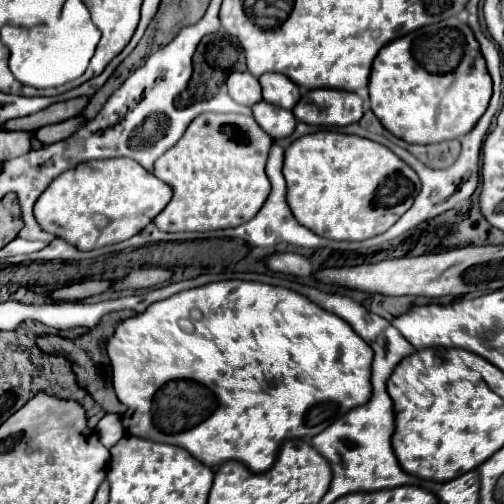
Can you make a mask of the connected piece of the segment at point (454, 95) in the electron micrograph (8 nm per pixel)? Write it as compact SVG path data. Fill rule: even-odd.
M466 30L466 50L454 72L430 74L410 52L412 38L404 36L386 44L372 66L370 104L376 118L396 138L410 144L434 144L464 136L486 112L492 98L492 78L486 70L480 44L472 30Z

